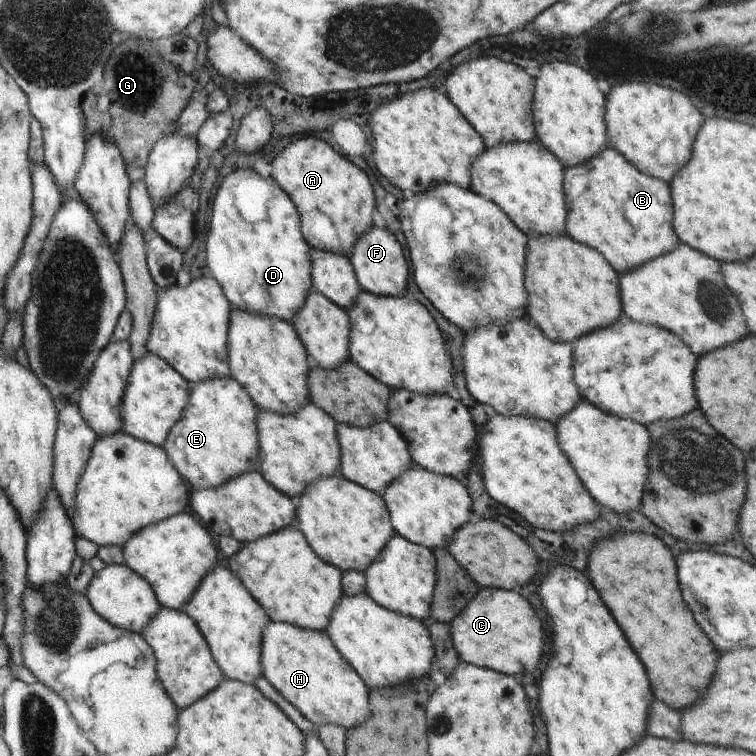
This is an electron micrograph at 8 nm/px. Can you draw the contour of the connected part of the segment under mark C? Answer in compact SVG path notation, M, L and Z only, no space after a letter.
M480 587L462 612L448 623L452 646L459 658L508 676L530 674L539 664L543 648L543 626L536 612L516 592Z

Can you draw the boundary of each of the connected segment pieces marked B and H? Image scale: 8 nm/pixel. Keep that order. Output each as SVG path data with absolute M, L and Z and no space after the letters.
M607 147L584 164L563 166L564 200L566 200L566 234L575 242L598 250L614 271L624 274L662 254L672 252L680 243L674 233L673 200L669 184L648 174L641 174L618 150Z
M271 621L264 626L260 652L263 678L316 727L336 724L344 731L364 724L370 716L369 688L340 656L325 630L308 630Z

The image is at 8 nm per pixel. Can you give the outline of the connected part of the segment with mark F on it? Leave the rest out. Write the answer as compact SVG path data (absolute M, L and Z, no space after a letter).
M370 226L360 238L356 240L349 257L354 268L354 274L358 284L366 292L380 294L380 296L403 296L408 288L409 264L407 264L401 245L394 234L386 228Z

